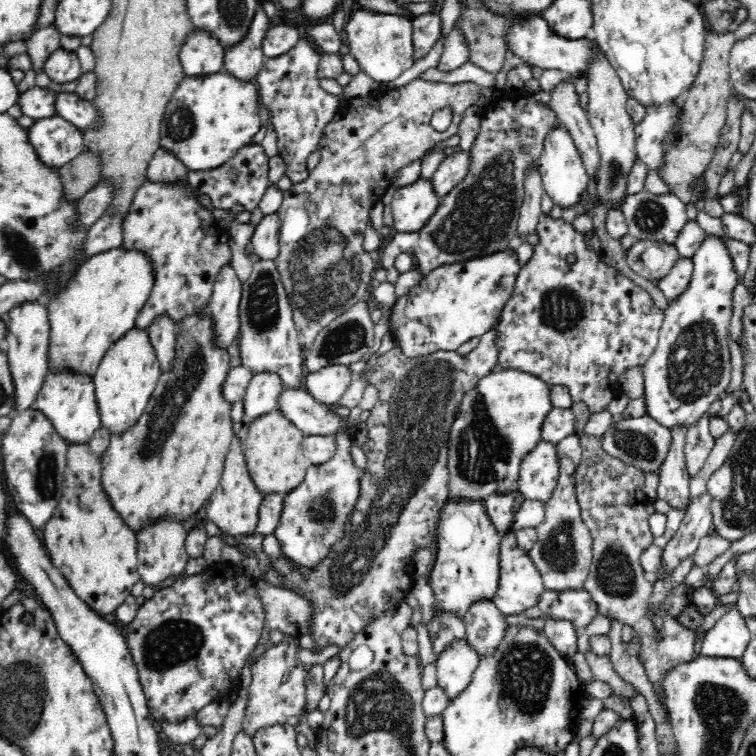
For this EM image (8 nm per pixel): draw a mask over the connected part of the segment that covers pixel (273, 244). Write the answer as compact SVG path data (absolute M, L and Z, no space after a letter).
M274 211L264 215L254 226L255 231L250 242L250 249L260 260L274 260L278 257L280 213Z

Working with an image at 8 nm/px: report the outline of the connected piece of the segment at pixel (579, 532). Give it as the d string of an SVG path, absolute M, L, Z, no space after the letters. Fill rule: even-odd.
M568 435L558 442L557 449L561 458L561 476L552 496L544 503L545 517L537 527L538 540L528 553L540 571L545 588L556 591L582 589L593 559L593 537L581 517L577 496L577 469L581 464L582 447L577 435Z

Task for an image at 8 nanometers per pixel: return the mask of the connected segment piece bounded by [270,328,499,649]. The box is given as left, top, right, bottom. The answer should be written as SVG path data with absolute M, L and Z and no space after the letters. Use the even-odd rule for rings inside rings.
M492 328L483 337L480 337L479 344L473 350L470 350L468 354L458 354L454 349L438 349L437 351L432 351L431 353L412 357L406 356L406 353L402 351L402 347L396 344L391 350L387 350L377 359L375 366L373 367L373 373L369 378L369 382L372 383L378 392L380 393L380 402L374 405L374 408L370 411L370 416L365 422L365 427L367 428L366 440L361 446L366 453L368 462L367 468L361 477L361 498L358 500L357 508L355 512L352 513L351 526L349 527L349 532L347 536L330 552L328 558L318 564L318 566L304 568L295 564L292 560L289 560L283 553L278 555L276 559L270 560L272 565L286 575L286 581L290 585L296 585L296 587L302 587L304 593L307 594L306 600L313 606L314 612L314 630L310 632L310 636L321 646L321 648L326 648L330 645L338 645L341 649L346 648L350 644L352 645L353 639L358 633L363 632L363 628L372 624L374 620L378 620L390 611L398 609L407 600L407 595L410 590L410 584L414 578L414 552L420 550L420 548L432 548L434 549L437 543L436 530L439 524L439 513L442 512L444 505L447 502L450 491L450 470L449 470L449 458L448 450L450 450L450 432L452 430L452 424L458 418L460 410L462 410L462 400L464 400L466 392L471 392L476 388L476 384L488 373L496 370L498 368L499 362L499 350L497 344L495 343L495 329Z

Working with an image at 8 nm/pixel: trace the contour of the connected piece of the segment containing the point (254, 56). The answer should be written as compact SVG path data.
M259 5L254 12L252 24L248 32L240 39L238 44L227 48L225 55L225 70L234 73L240 79L256 78L259 70L265 63L263 54L264 36L268 33L272 25L269 14Z

